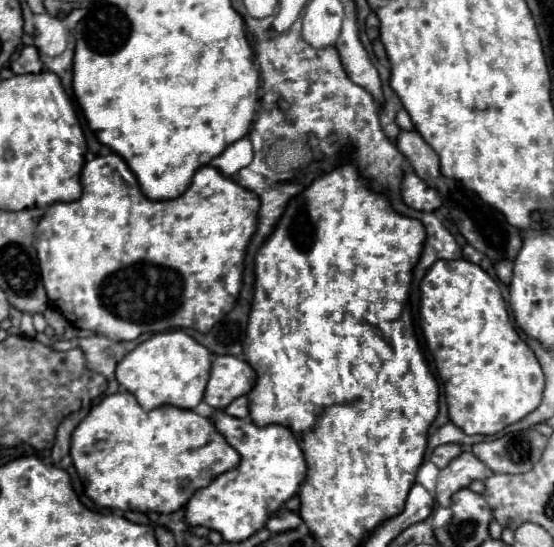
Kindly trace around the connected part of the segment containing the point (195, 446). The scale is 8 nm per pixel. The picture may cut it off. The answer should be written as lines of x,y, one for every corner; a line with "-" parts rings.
129,391
107,395
91,407
89,415
73,431
71,459
85,485
87,497
98,508
142,513
173,513
181,509
197,489
207,485
209,479
199,475
201,469
211,469
211,473
217,477
241,463
241,455
237,455
237,451
225,443
225,437
213,427
209,417
201,417
191,409
173,405
145,411

